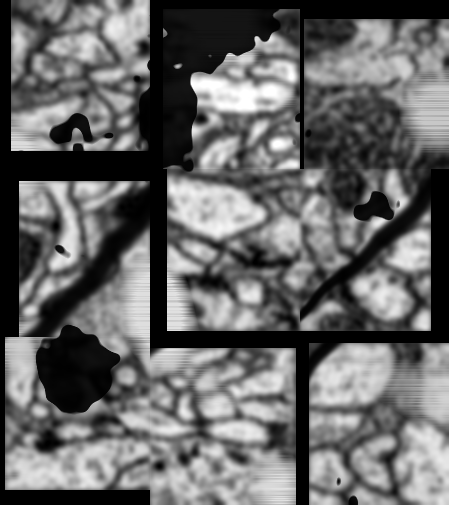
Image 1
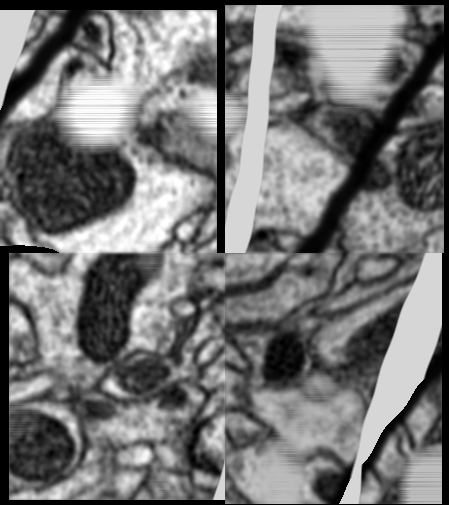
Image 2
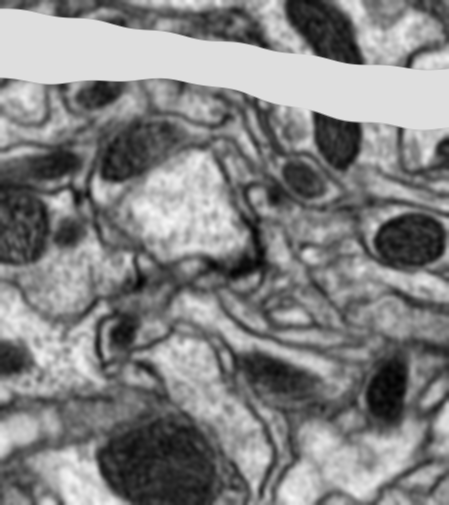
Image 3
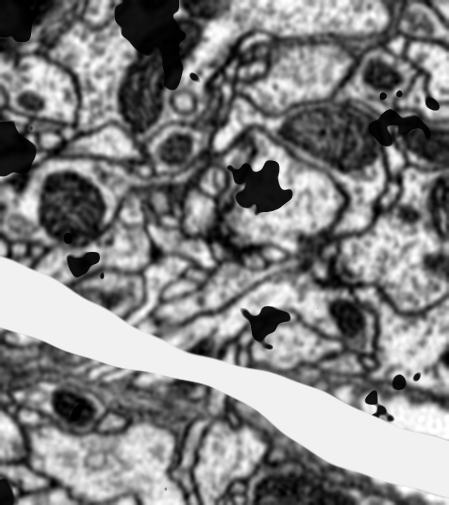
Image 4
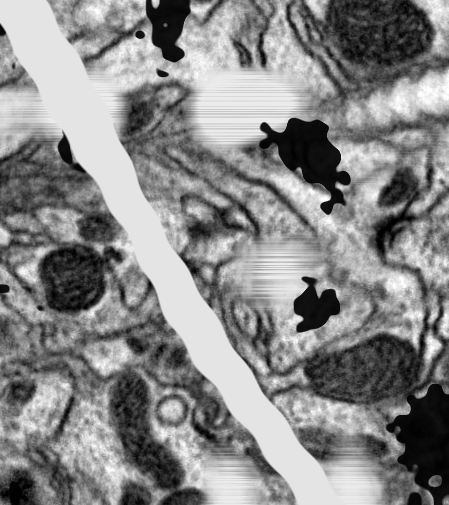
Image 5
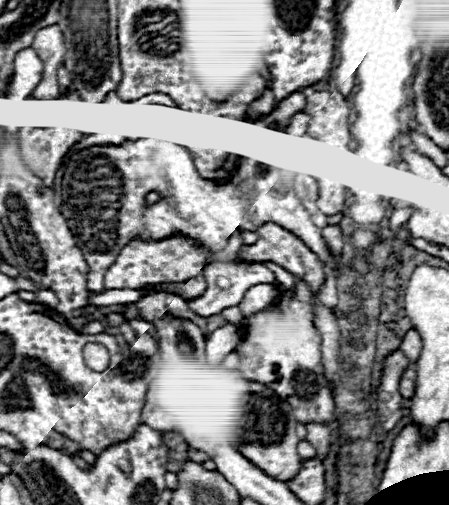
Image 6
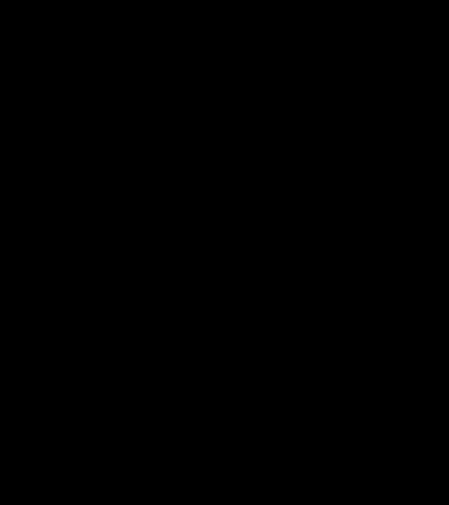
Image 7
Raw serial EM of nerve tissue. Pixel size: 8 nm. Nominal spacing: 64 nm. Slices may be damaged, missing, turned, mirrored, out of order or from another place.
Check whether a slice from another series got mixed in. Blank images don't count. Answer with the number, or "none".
1

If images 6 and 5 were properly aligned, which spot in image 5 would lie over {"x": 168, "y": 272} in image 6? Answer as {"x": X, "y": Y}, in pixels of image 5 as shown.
{"x": 278, "y": 309}

